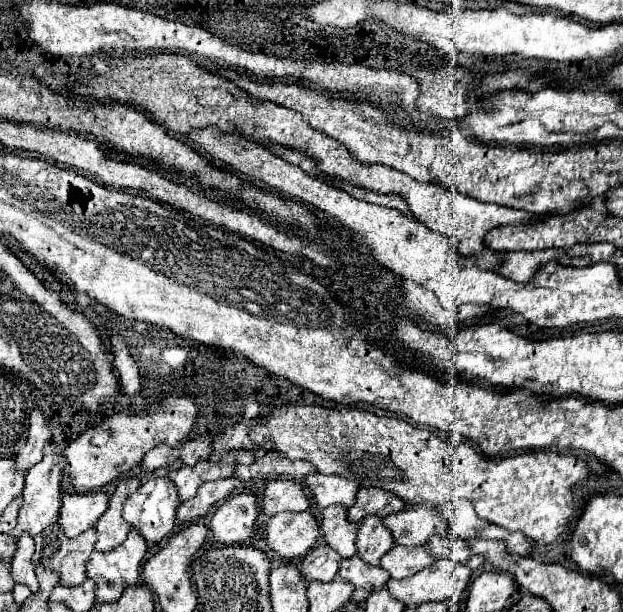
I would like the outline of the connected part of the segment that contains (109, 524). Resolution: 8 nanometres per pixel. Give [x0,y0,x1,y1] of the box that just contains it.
[96,477,140,553]

